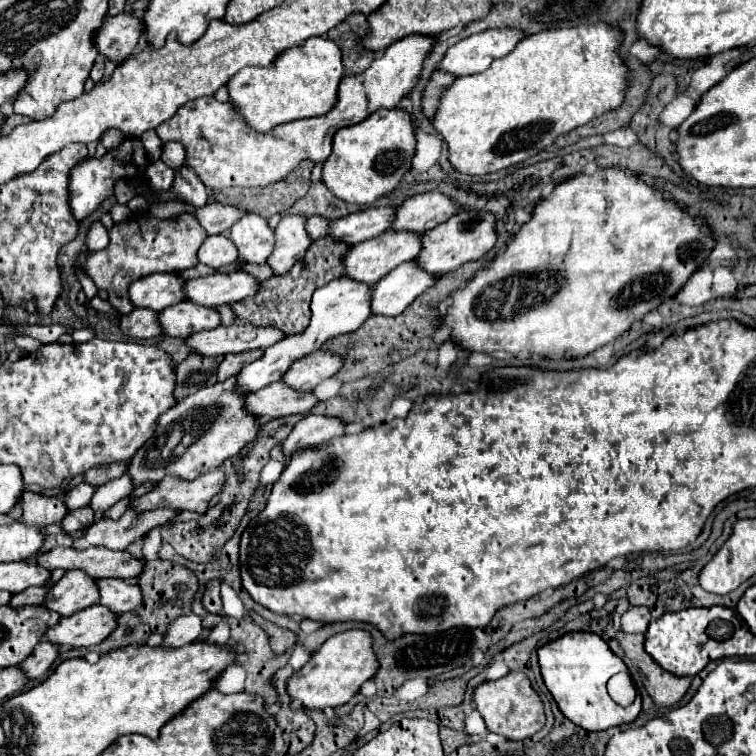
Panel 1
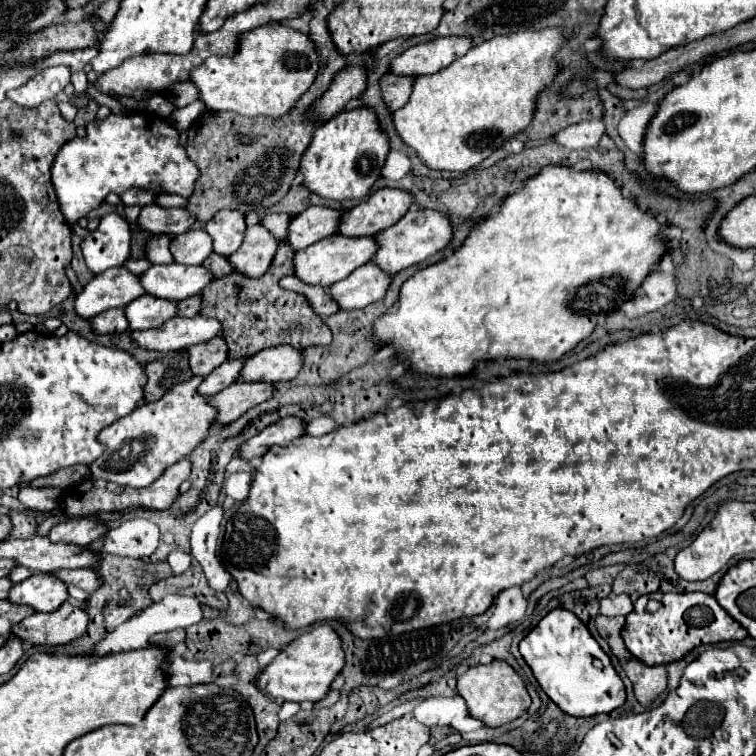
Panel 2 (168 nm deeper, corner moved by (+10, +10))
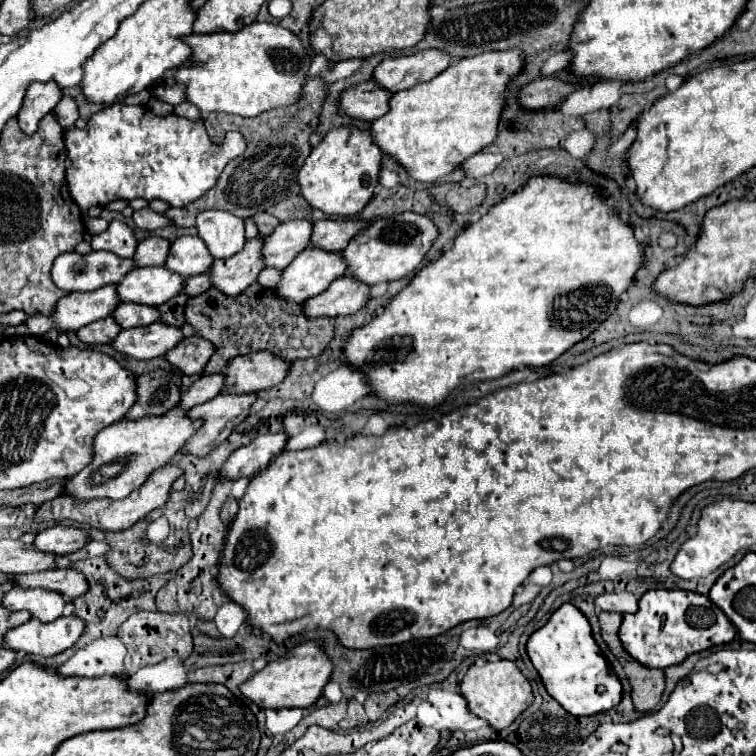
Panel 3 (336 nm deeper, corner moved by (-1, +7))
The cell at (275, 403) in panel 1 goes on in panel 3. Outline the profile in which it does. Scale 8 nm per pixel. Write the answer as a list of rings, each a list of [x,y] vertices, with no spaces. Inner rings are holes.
[[[255,394],[245,396],[215,396],[187,412],[191,420],[203,420],[201,428],[187,440],[183,452],[193,456],[207,456],[215,446],[225,442],[233,428],[249,414],[249,406],[255,402]]]

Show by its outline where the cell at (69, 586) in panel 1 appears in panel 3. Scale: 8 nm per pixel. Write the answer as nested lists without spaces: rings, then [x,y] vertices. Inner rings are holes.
[[[11,588],[3,596],[1,604],[7,610],[27,610],[27,612],[31,612],[33,618],[37,618],[41,622],[53,622],[59,616],[63,616],[63,608],[67,602],[63,600],[63,596],[59,596],[57,592],[51,592],[51,590]]]

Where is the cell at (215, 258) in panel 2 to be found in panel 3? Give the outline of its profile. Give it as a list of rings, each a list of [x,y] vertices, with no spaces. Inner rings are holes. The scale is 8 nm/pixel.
[[[207,274],[187,278],[185,284],[183,284],[183,292],[185,292],[187,296],[199,296],[201,292],[205,292],[205,290],[209,290],[209,288],[211,288],[211,282],[209,282],[209,276],[207,276]]]

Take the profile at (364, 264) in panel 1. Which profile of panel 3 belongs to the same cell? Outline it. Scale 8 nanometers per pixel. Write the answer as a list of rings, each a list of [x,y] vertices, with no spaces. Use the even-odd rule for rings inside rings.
[[[305,248],[295,256],[295,260],[281,272],[279,284],[273,294],[281,300],[301,304],[311,296],[323,292],[333,280],[345,274],[345,262],[335,252],[325,252],[319,248]]]

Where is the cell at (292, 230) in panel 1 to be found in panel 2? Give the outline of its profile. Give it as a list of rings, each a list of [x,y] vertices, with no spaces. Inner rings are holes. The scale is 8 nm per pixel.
[[[254,225],[248,227],[242,247],[236,253],[232,253],[228,259],[232,261],[236,271],[248,277],[262,277],[268,271],[272,257],[276,255],[276,249],[278,249],[278,239],[272,237],[272,233],[264,229],[264,225]]]

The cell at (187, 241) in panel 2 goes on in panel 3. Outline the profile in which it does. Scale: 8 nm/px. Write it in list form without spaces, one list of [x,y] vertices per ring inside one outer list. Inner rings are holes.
[[[181,236],[171,244],[165,260],[165,268],[179,276],[191,278],[205,274],[211,262],[213,258],[207,246],[203,244],[203,240],[199,240],[197,236]]]

